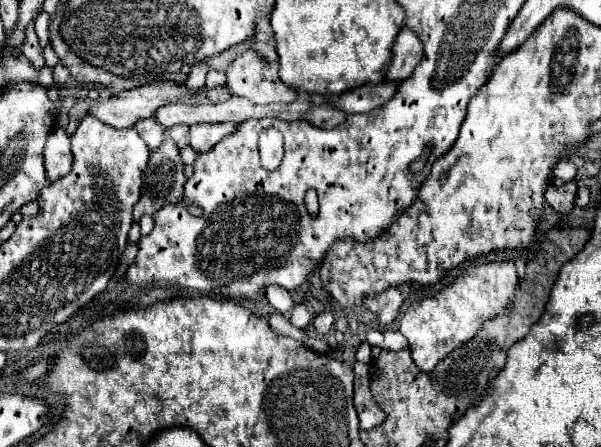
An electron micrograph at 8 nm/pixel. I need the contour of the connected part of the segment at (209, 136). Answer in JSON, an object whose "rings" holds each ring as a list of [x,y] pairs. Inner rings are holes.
{"rings":[[[197,124],[191,126],[191,148],[197,152],[211,150],[217,142],[221,142],[225,136],[235,132],[237,124]]]}

